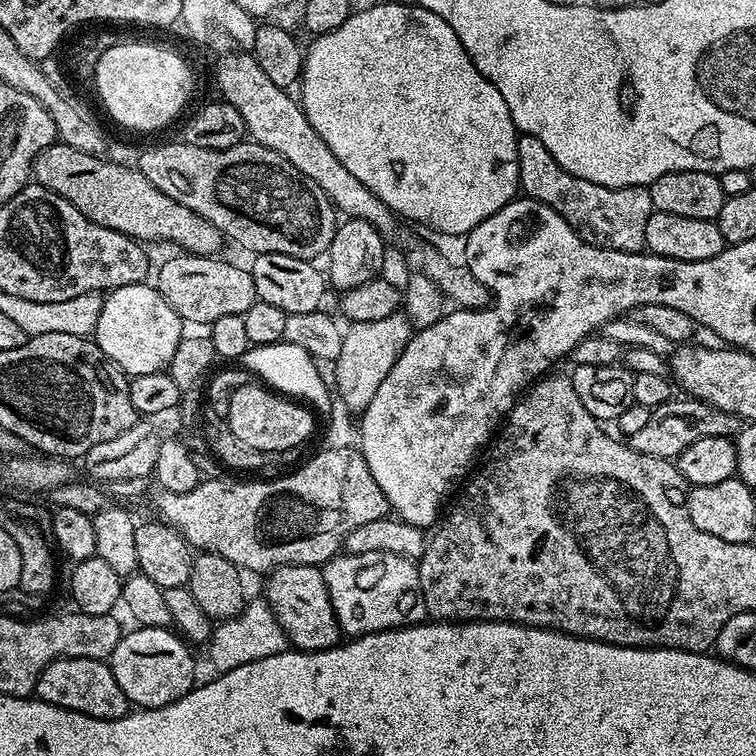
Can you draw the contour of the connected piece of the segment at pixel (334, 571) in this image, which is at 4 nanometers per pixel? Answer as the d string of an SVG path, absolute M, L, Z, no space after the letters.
M386 552L337 554L322 571L336 621L345 637L406 628L425 619L420 570L411 559Z

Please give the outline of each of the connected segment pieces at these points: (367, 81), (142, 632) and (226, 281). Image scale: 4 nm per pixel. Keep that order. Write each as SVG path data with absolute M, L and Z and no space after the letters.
M412 2L412 4L376 4L373 8L362 9L361 12L360 9L353 11L352 15L346 18L346 22L342 22L342 26L338 26L338 30L330 30L326 34L315 37L311 42L313 44L307 45L306 48L304 71L298 84L298 89L300 88L298 100L303 107L306 118L310 122L310 126L314 126L314 130L318 130L318 138L322 138L322 142L326 142L326 146L330 146L334 158L338 158L338 162L342 162L342 166L346 166L346 170L350 170L350 174L354 174L354 178L358 178L358 182L362 182L362 186L369 188L397 217L405 216L406 219L413 220L416 224L425 224L426 227L433 228L436 232L445 232L448 236L464 238L474 230L474 226L478 226L483 220L490 218L490 214L502 210L502 206L506 206L511 200L517 199L518 189L520 188L518 150L516 149L518 133L514 122L510 118L510 110L506 106L506 98L502 98L502 94L498 94L496 87L482 75L476 63L470 58L468 51L462 46L458 34L454 34L454 30L442 18L438 18L438 14L420 7L419 3L416 2Z
M133 627L133 632L125 631L121 635L118 646L114 646L110 657L110 667L114 674L114 682L122 686L122 694L126 694L129 705L137 709L161 708L170 702L178 702L197 683L196 664L192 661L193 649L171 627L144 628Z
M176 255L180 256L170 257L157 272L155 269L154 287L162 294L162 298L166 298L166 302L170 302L181 321L211 326L218 318L226 318L226 314L243 316L257 300L254 278L247 267L239 268L228 260L220 260L219 255Z

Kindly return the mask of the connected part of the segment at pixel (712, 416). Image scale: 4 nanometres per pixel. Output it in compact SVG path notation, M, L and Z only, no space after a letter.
M673 398L652 409L645 428L638 430L630 438L632 448L638 450L638 454L650 454L654 458L675 461L676 457L682 454L682 450L686 450L690 442L698 442L698 438L735 437L740 431L742 427L740 417L718 410L705 400L683 399Z

